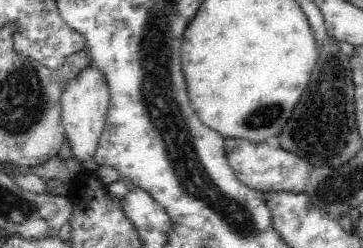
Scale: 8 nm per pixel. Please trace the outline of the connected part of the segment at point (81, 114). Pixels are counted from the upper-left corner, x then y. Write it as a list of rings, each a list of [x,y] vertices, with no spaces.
[[[90,65],[82,69],[63,91],[60,99],[62,109],[62,122],[66,138],[73,151],[73,156],[79,160],[83,170],[95,172],[101,166],[95,163],[95,151],[100,142],[105,127],[106,111],[109,109],[109,84],[105,76],[95,66]]]

